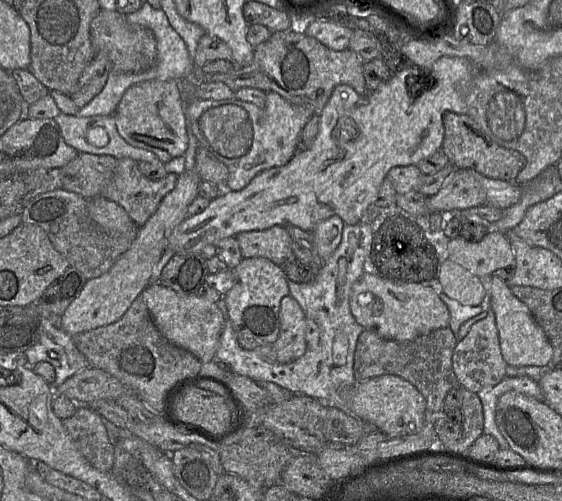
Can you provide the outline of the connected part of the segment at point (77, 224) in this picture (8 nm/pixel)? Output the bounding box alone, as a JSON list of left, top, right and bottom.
[20,188,137,280]

